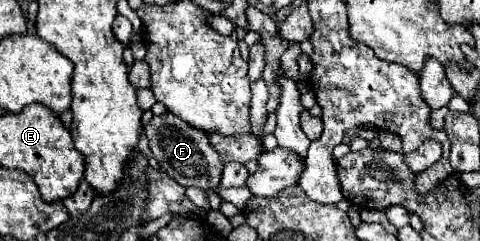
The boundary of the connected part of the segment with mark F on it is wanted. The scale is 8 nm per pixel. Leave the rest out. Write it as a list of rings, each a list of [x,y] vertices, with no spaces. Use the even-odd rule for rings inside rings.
[[[164,113],[160,117],[152,117],[150,123],[144,127],[146,137],[150,141],[150,151],[156,157],[158,165],[180,185],[184,187],[200,187],[200,189],[216,189],[220,185],[224,163],[220,153],[210,145],[208,135],[202,129],[180,121],[180,117],[172,113]]]

